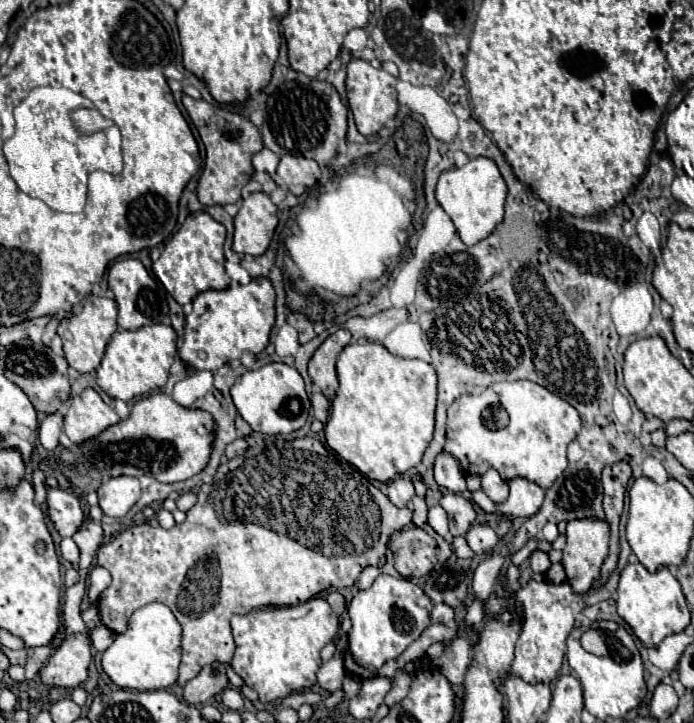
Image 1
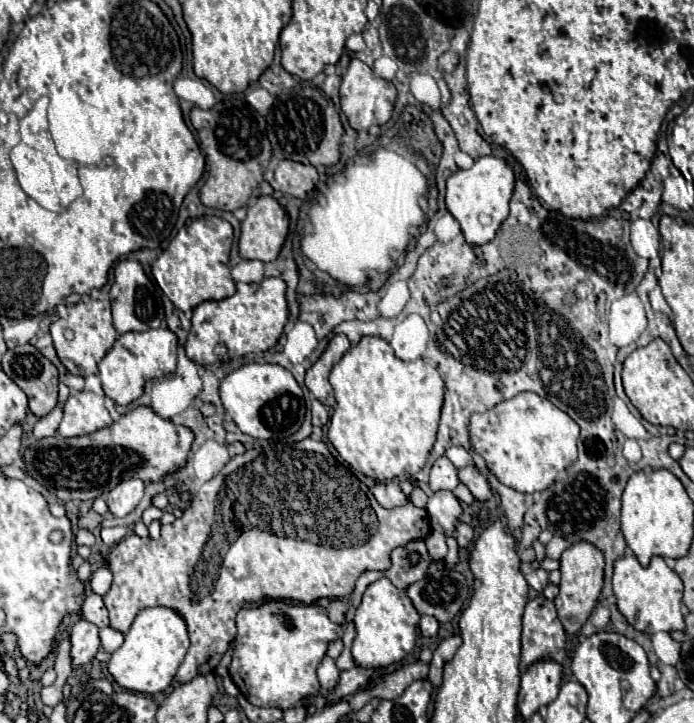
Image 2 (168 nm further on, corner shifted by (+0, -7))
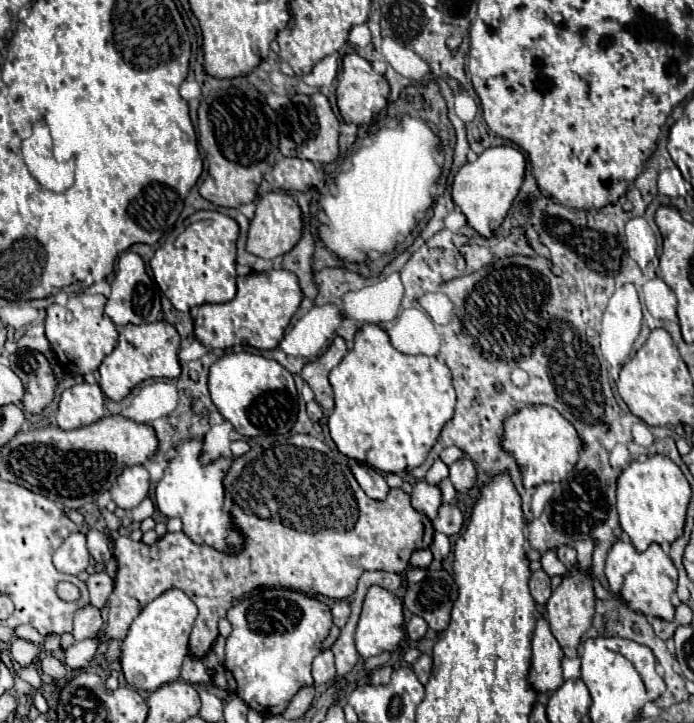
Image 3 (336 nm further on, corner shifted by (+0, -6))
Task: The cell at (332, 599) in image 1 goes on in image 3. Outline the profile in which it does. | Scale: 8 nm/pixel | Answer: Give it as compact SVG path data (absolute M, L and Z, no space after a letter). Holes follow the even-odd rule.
M344 600L336 602L336 604L332 606L332 616L334 616L334 624L336 624L338 628L344 628L344 624L346 624L346 620L348 620L348 616L350 616L350 606L348 606L348 602L344 602Z

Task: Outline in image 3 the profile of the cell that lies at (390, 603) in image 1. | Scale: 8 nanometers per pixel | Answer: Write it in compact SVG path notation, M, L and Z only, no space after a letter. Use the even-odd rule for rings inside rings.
M372 586L364 598L360 622L356 628L356 650L358 650L358 654L362 658L370 658L370 656L378 656L386 650L388 652L396 650L404 642L402 626L404 626L404 614L402 614L400 598L396 598L392 592L380 588L380 586Z

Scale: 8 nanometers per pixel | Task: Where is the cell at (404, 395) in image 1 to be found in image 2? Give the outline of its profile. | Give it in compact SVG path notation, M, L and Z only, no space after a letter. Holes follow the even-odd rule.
M362 337L362 341L334 365L330 371L330 383L336 391L336 407L330 417L328 439L354 471L360 471L374 481L388 481L394 477L402 481L410 479L424 467L436 441L438 419L444 401L444 381L430 363L424 359L404 363L394 355L392 347L384 339Z

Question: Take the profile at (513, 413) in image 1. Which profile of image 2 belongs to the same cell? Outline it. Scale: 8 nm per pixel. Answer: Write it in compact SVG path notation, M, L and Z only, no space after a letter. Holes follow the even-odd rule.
M518 393L484 413L470 417L470 447L484 461L484 469L494 473L502 485L520 493L542 493L556 475L576 461L580 427L568 413L536 393Z

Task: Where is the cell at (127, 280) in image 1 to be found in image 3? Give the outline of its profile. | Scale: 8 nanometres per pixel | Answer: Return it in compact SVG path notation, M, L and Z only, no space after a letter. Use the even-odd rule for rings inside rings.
M124 252L118 258L118 272L112 280L112 292L108 296L104 314L116 326L146 324L146 322L156 322L160 318L160 288L154 280L150 280L150 276L146 274L146 266L136 252Z

